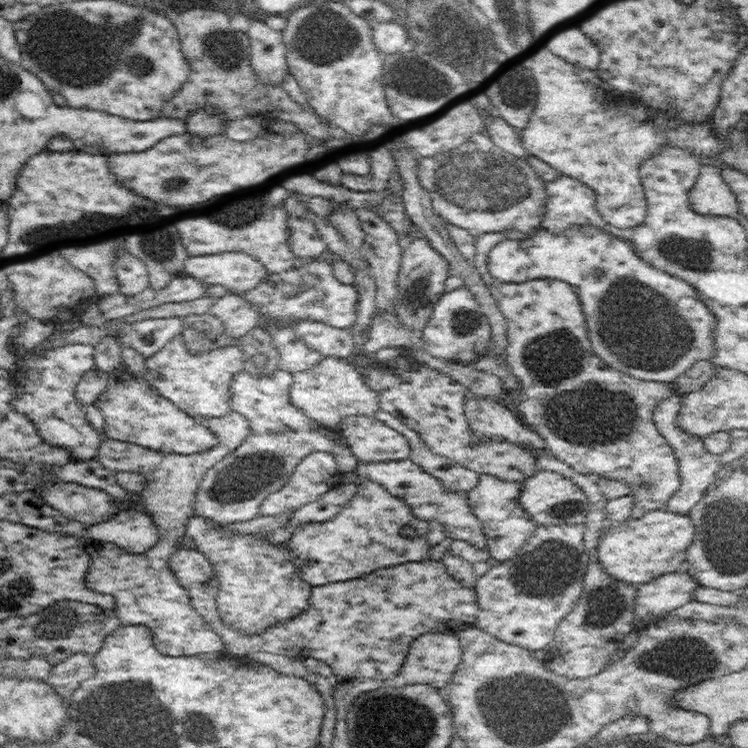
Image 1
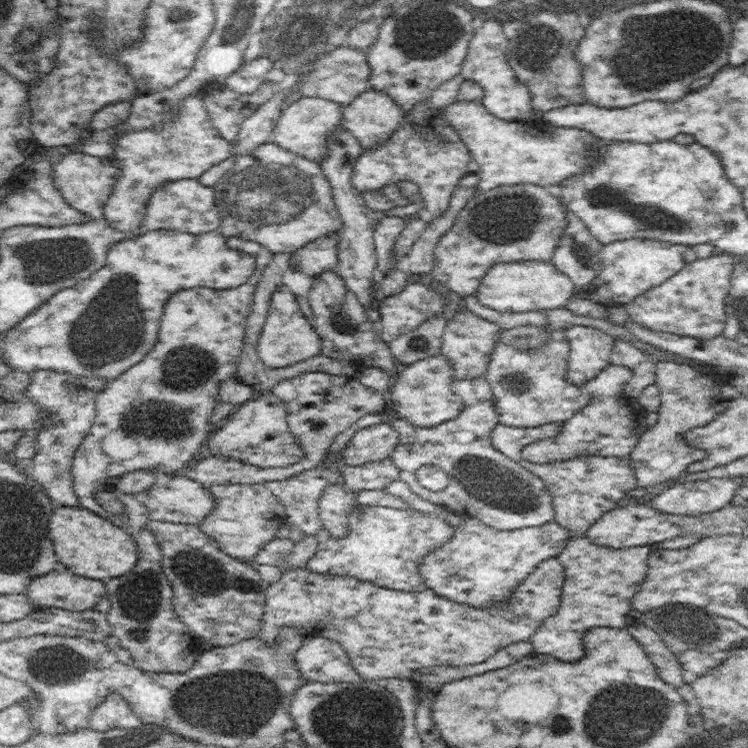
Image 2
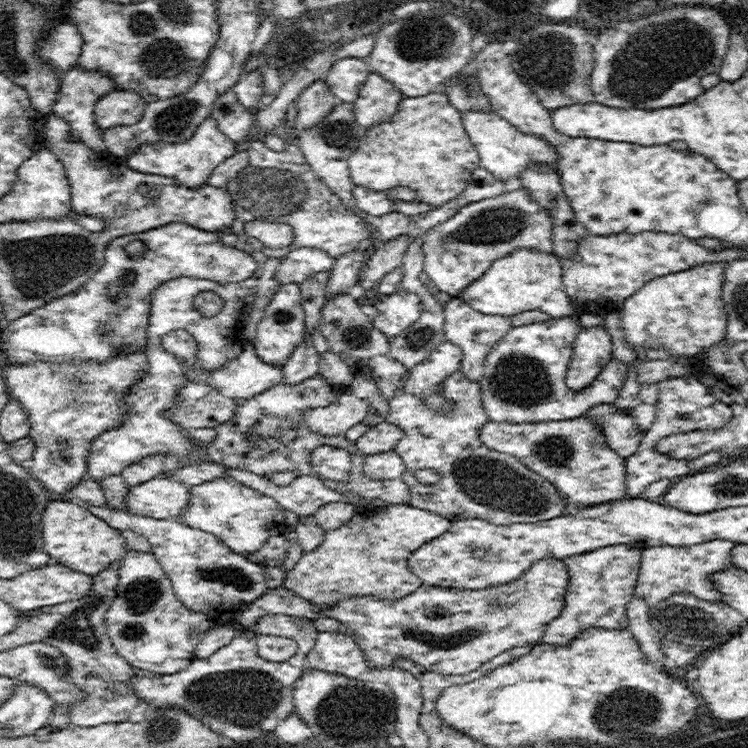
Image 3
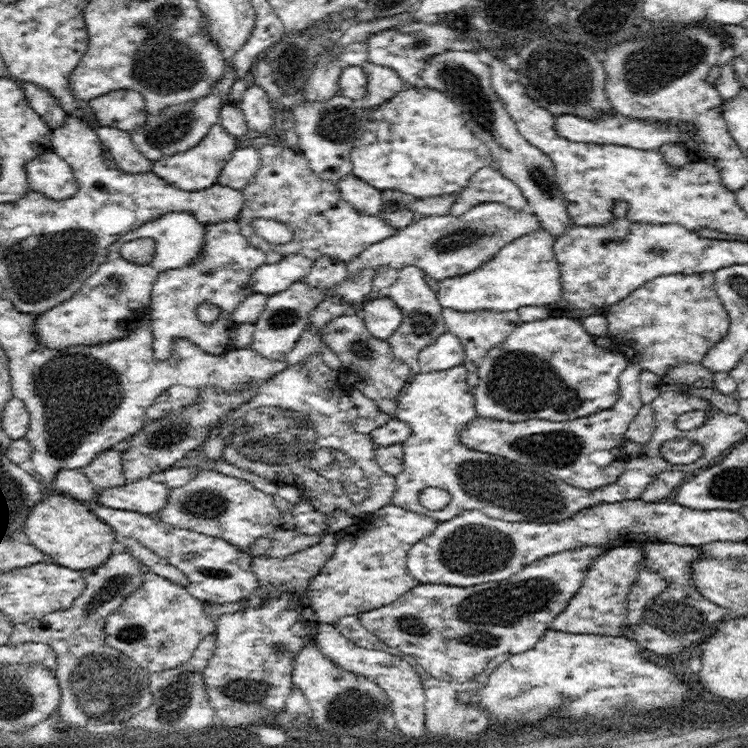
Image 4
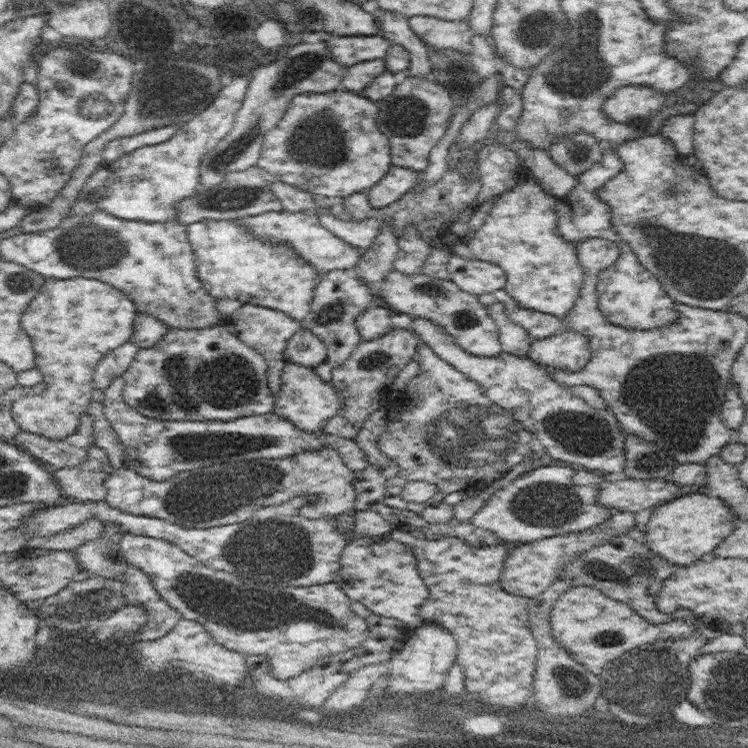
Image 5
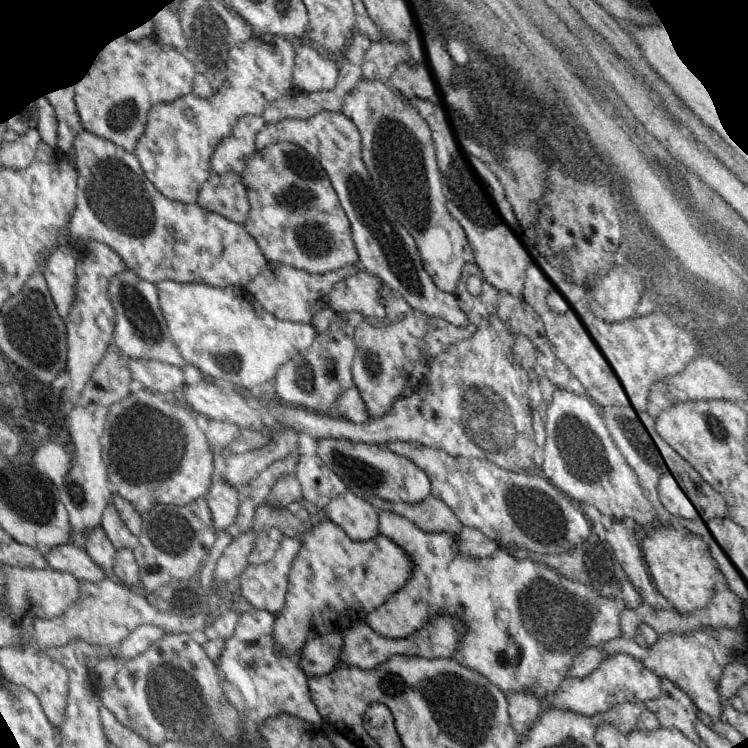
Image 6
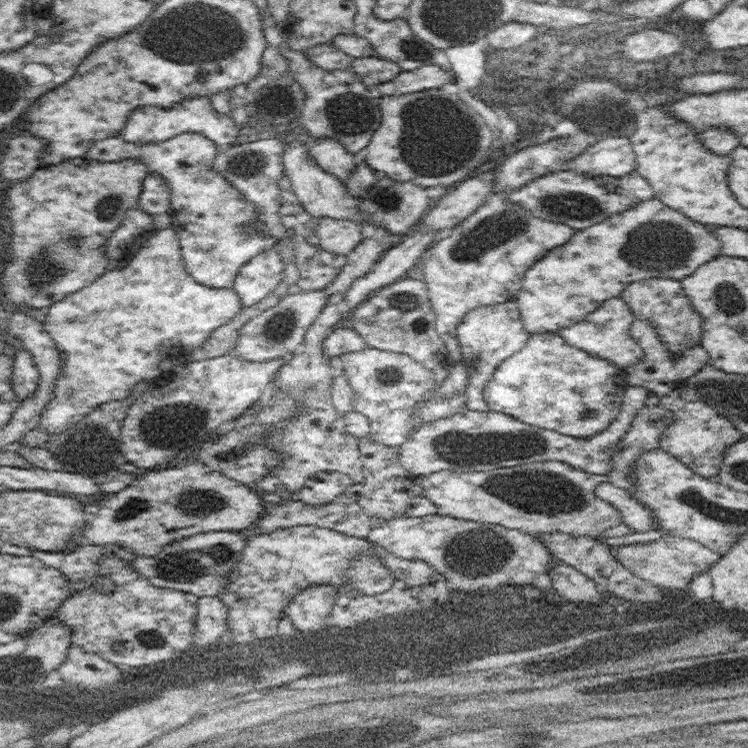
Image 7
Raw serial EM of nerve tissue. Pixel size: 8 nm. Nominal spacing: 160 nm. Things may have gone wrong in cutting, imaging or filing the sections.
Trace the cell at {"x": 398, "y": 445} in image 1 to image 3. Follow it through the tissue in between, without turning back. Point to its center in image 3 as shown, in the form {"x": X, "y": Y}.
{"x": 382, "y": 437}

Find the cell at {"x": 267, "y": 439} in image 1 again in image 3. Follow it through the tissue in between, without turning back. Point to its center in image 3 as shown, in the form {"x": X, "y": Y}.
{"x": 474, "y": 482}

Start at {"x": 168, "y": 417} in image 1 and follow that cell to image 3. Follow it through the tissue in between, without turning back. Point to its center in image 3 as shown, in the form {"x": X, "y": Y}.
{"x": 622, "y": 433}

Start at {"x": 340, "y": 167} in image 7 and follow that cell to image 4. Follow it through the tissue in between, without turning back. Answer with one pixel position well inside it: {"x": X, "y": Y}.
{"x": 360, "y": 196}

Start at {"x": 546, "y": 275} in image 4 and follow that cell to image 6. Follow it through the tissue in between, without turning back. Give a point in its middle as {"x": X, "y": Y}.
{"x": 224, "y": 332}

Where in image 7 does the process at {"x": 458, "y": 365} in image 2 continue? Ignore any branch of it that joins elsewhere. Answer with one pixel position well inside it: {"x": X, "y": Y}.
{"x": 489, "y": 335}

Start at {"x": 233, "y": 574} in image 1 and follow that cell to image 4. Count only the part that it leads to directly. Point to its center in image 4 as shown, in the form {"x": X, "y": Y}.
{"x": 474, "y": 550}

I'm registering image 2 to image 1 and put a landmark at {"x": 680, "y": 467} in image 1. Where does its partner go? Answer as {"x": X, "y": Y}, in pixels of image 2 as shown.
{"x": 66, "y": 469}

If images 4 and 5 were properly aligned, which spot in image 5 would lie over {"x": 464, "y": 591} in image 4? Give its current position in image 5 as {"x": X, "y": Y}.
{"x": 283, "y": 591}

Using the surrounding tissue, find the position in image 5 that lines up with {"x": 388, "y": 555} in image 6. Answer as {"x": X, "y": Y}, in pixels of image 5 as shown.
{"x": 534, "y": 284}

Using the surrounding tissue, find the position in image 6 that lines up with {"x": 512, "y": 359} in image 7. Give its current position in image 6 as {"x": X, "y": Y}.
{"x": 299, "y": 259}

